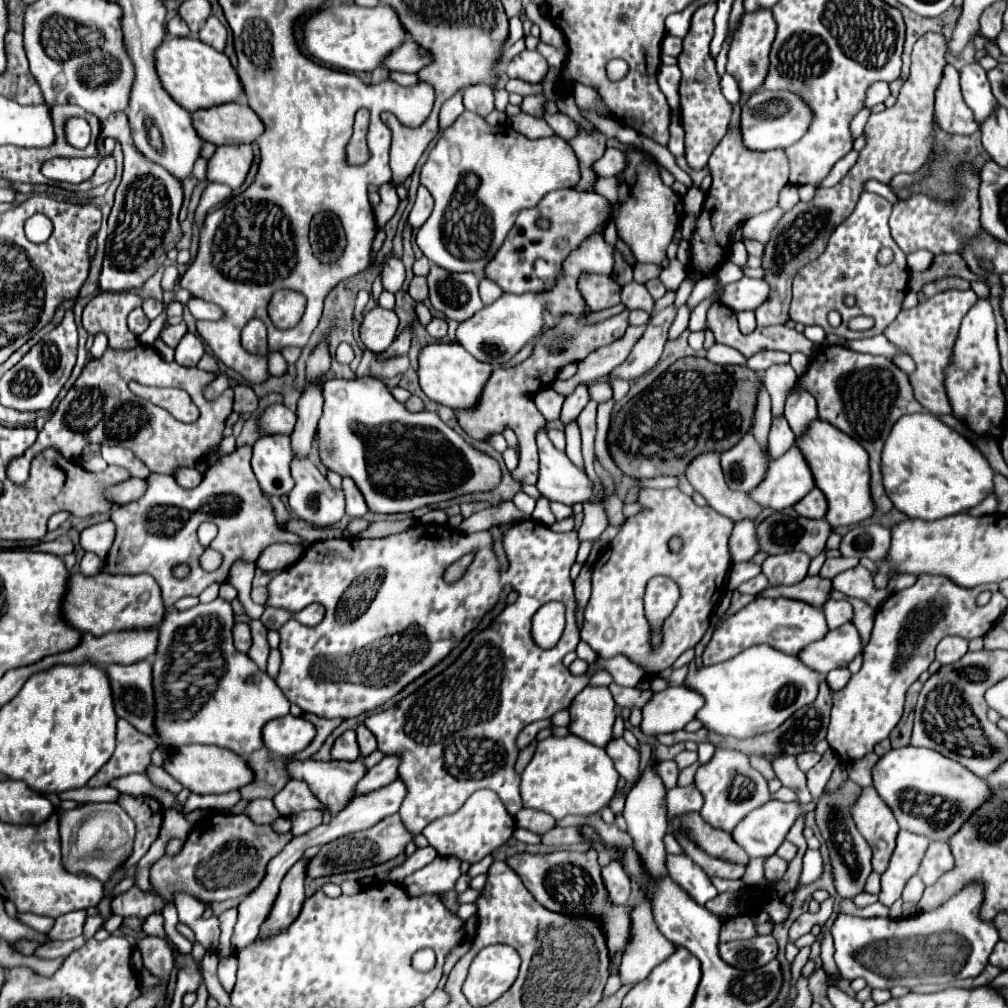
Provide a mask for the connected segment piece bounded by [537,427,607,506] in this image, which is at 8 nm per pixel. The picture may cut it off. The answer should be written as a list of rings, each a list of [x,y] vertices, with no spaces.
[[[541,428],[537,432],[537,448],[539,453],[539,482],[537,482],[537,488],[543,496],[547,496],[549,500],[555,500],[555,502],[563,502],[567,506],[573,506],[573,504],[585,504],[585,502],[591,502],[593,498],[597,502],[603,502],[607,498],[607,490],[601,488],[599,492],[595,492],[595,486],[591,482],[591,478],[587,476],[587,472],[579,466],[575,466],[565,452],[557,450],[551,440],[547,438],[546,428]]]

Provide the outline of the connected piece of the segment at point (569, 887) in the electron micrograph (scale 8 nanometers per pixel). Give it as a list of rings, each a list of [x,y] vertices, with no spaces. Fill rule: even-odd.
[[[555,850],[551,854],[527,854],[519,852],[505,860],[523,880],[523,884],[529,888],[529,892],[535,896],[537,902],[541,902],[545,908],[563,912],[563,914],[595,914],[603,918],[603,928],[607,930],[607,946],[609,954],[615,950],[623,952],[623,940],[627,938],[627,916],[631,914],[631,908],[625,906],[611,906],[607,902],[607,894],[601,880],[601,866],[597,864],[597,854],[587,852],[575,852],[575,850]]]

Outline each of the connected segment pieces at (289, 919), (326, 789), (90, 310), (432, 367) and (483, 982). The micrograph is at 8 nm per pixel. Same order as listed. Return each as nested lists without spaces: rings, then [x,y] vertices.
[[[307,858],[299,860],[299,864],[295,864],[285,874],[285,878],[281,882],[281,890],[273,902],[273,908],[269,910],[269,916],[259,930],[259,936],[257,936],[259,940],[279,934],[287,926],[291,926],[295,922],[295,918],[299,916],[303,902],[305,902],[305,890],[303,890],[305,866],[307,866]]]
[[[285,758],[285,770],[291,780],[303,780],[309,786],[309,790],[323,802],[323,806],[329,808],[333,814],[337,814],[339,810],[343,810],[349,804],[355,784],[357,784],[357,780],[363,778],[363,772],[367,768],[357,760],[355,762],[347,762],[347,760],[321,762],[321,760],[313,760],[313,758],[307,758],[307,760]]]
[[[101,292],[84,308],[82,325],[89,334],[105,332],[111,348],[130,350],[140,344],[127,328],[127,316],[137,306],[141,306],[141,296],[135,292]]]
[[[433,342],[419,350],[419,386],[421,390],[435,402],[445,404],[453,410],[459,408],[471,408],[475,400],[479,400],[479,392],[483,390],[483,384],[487,382],[487,376],[491,376],[493,366],[487,362],[479,362],[465,352],[465,348],[457,342]]]
[[[487,946],[481,950],[465,980],[465,998],[471,1006],[487,1006],[497,1000],[517,978],[519,954],[507,946]]]

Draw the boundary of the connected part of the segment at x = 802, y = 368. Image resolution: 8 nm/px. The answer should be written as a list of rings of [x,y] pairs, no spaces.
[[[795,352],[795,354],[791,354],[791,366],[793,366],[793,370],[797,372],[797,376],[803,378],[805,372],[807,372],[809,360],[807,360],[807,356],[801,356],[799,352]]]

